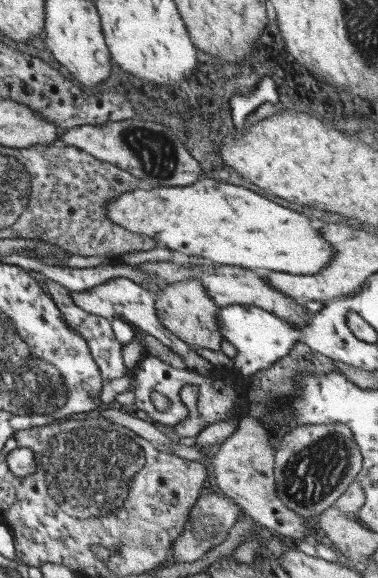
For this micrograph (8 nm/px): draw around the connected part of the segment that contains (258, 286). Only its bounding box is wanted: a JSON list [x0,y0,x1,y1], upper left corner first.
[140,261,312,327]

